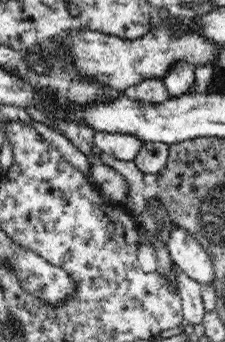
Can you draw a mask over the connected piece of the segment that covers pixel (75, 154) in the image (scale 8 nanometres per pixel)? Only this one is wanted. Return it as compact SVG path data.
M34 121L32 126L36 128L36 131L42 138L56 146L56 149L64 155L64 158L66 158L69 164L72 164L75 169L84 173L87 179L92 181L92 176L90 176L92 163L88 162L88 156L82 153L64 134L52 130L50 126L46 126L42 122L37 121Z

